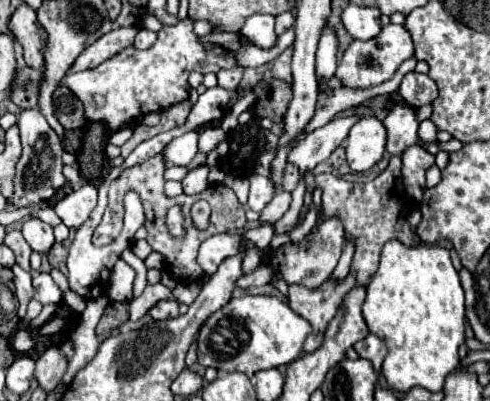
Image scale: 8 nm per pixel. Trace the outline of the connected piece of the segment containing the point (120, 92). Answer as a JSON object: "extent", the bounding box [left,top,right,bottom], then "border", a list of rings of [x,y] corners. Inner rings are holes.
{"extent":[63,19,237,131],"border":[[[179,19],[177,25],[163,25],[161,31],[157,33],[157,41],[153,47],[139,51],[135,47],[127,47],[121,53],[117,53],[115,57],[111,57],[109,61],[103,61],[101,65],[97,65],[95,69],[87,69],[87,71],[79,71],[79,73],[67,73],[63,77],[63,85],[67,85],[85,105],[85,117],[89,121],[97,121],[107,125],[111,131],[121,129],[123,125],[131,123],[133,119],[141,119],[148,113],[161,113],[185,99],[189,99],[191,93],[191,85],[189,85],[189,75],[193,71],[199,73],[217,73],[221,69],[233,69],[237,67],[237,55],[231,49],[225,49],[221,45],[213,45],[213,43],[203,43],[195,31],[193,31],[193,19]]]}

